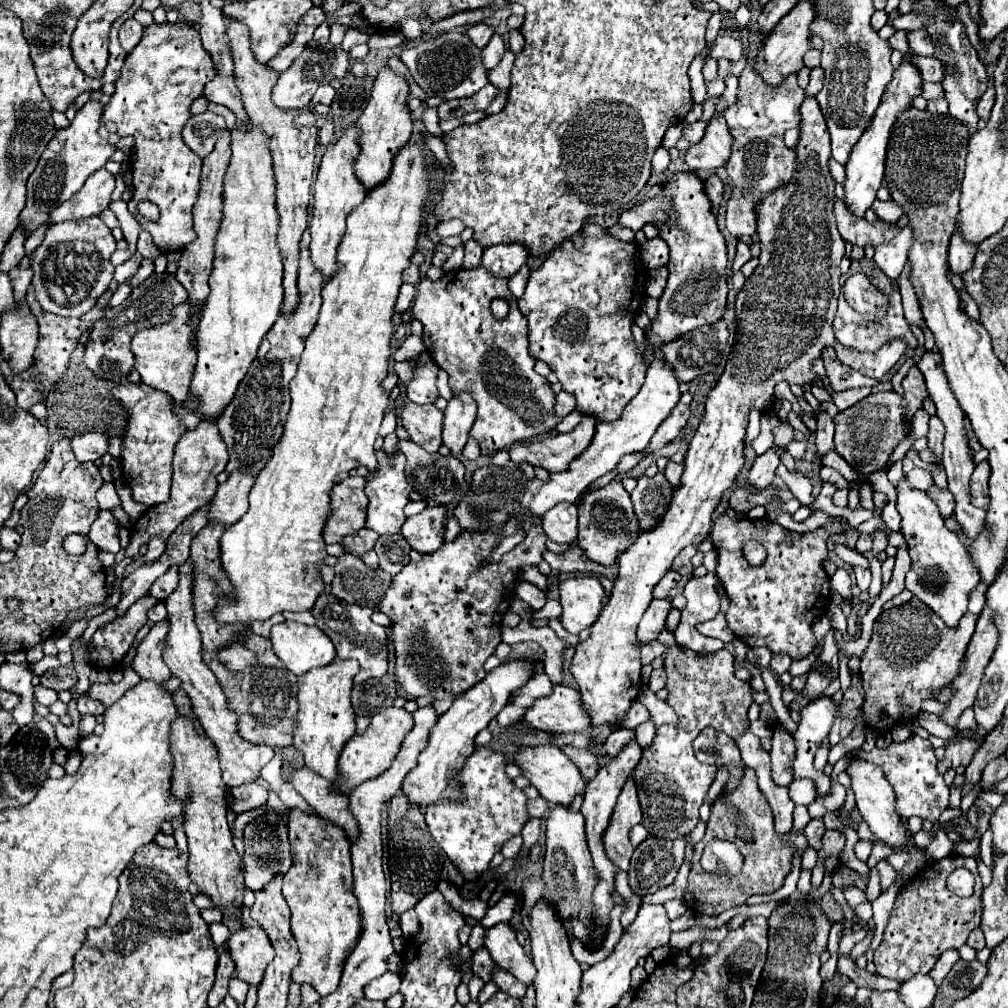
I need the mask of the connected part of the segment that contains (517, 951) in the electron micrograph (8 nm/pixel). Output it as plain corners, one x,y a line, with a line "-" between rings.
498,923
490,927
484,935
484,947
498,967
512,973
518,981
532,985
534,981
534,963
524,953
516,941
516,933
510,923

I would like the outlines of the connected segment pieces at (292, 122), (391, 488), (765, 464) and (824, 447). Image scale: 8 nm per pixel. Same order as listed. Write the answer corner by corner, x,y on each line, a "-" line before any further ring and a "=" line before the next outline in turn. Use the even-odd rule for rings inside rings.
226,19
228,27
228,39
230,39
230,51
234,57
234,71
236,71
236,83
242,91
242,101
246,107
248,117
252,123
256,123
264,135
268,135
270,153
274,161
274,175
276,175
276,203
280,213
280,229
278,229
278,249
282,255
284,265
284,305
282,311
294,311
294,305
298,305
298,243
300,237
308,225
308,201
310,201
310,183
312,183
312,171
314,171
314,159
316,159
316,139
318,139
318,127
316,127
316,115
308,109
294,109
294,111
282,111
274,107
270,93
278,79
278,73
270,71
268,65
256,63
254,55
250,55
250,43
248,43
248,31
246,27
240,27
238,21
=
378,451
376,457
378,457
380,467
378,467
376,475
372,475
366,483
366,497
370,501
368,509
366,509
366,527
376,531
378,535
394,535
394,533
400,533
400,527
406,521
404,507
408,503
408,493
412,491
412,487
406,483
406,477
404,477
404,459
402,459
402,455
396,453
390,459
382,451
=
770,449
764,455
756,457
756,461
754,461
754,465
752,465
750,473
748,473
746,483
750,487
756,487
756,489
766,489
774,479
774,471
776,471
778,463
780,463
778,449
=
818,411
818,429
816,429
816,453
818,453
818,463
822,465
822,457
834,449
832,435
834,435
834,421
826,411

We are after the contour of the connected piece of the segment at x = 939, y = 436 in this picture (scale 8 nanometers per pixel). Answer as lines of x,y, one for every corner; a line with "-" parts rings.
934,415
930,417
930,431
928,431
928,447
934,451
934,455
938,457
938,465
942,465
940,457
942,457
942,439
944,439
944,427
942,421

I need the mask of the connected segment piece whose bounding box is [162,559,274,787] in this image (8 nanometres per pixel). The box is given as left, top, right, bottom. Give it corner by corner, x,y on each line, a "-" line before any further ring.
192,559
184,561
178,567
180,583
176,591
164,603
168,609
170,631
166,635
162,659
170,667
172,675
176,675
182,681
182,689
188,693
194,713
200,719
200,725
204,727
206,735
214,739
220,753
220,769
222,769
224,783
228,787
240,787
260,777
260,769
274,757
274,751
268,745
252,745
238,735
238,715
228,707
228,701
220,683
202,661
202,641
200,641
200,631
194,623
194,607
192,607
192,571
194,571

